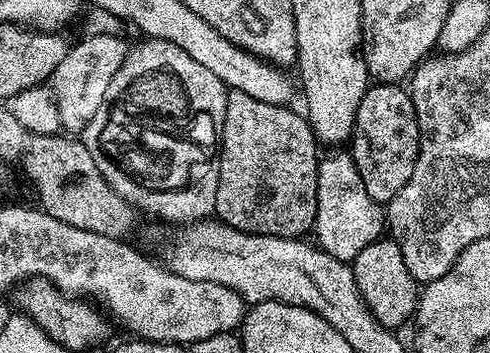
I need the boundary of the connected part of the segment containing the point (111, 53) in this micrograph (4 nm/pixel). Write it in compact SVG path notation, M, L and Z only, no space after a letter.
M86 33L82 42L74 41L67 56L63 56L51 79L53 97L61 112L61 124L66 131L81 132L88 126L91 116L107 102L108 85L119 66L123 64L127 43L117 34Z

